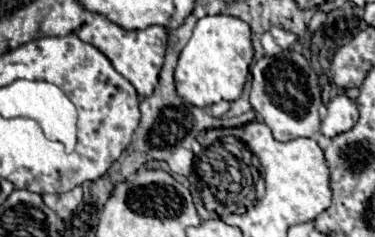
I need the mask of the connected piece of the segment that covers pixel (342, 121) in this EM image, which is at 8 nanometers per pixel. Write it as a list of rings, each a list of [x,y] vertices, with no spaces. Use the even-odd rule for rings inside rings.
[[[338,95],[328,103],[326,117],[322,119],[322,133],[324,137],[336,137],[356,125],[358,119],[358,109],[352,99],[346,95]]]

